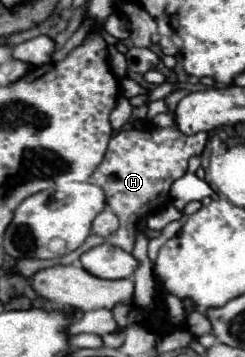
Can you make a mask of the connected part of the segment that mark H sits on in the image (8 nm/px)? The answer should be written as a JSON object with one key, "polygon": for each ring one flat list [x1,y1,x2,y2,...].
{"polygon":[[152,128,152,130,120,130,112,136,106,156,96,172,90,176,92,184,98,184,106,192,106,202,120,218,120,228,106,242,118,248,130,248,130,226,138,218,162,208,170,202,170,184,182,178,188,170,188,158,192,148,188,136,176,128]]}

